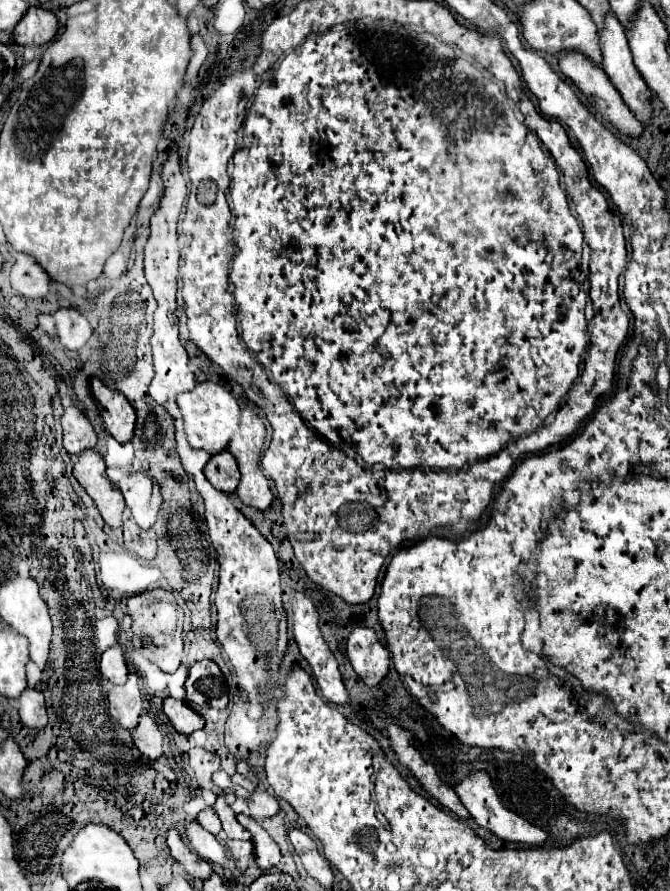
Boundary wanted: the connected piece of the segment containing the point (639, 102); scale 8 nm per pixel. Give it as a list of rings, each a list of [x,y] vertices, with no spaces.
[[[607,13],[607,17],[605,17],[605,29],[599,33],[599,39],[601,39],[601,51],[603,51],[603,71],[607,73],[607,77],[615,85],[615,89],[621,93],[623,101],[633,111],[637,121],[641,121],[643,125],[651,123],[649,121],[653,117],[651,91],[649,91],[645,79],[641,79],[641,73],[637,71],[637,67],[633,65],[633,57],[631,57],[631,51],[629,51],[629,43],[627,43],[627,37],[625,37],[623,25],[611,13]]]

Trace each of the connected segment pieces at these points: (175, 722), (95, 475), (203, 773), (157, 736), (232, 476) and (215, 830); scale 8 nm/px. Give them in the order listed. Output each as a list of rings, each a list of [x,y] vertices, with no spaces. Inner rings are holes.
[[[167,697],[163,701],[163,713],[169,717],[171,725],[183,735],[191,735],[193,731],[203,729],[205,725],[205,719],[199,713],[195,713],[185,701],[173,697]]]
[[[95,449],[83,451],[77,457],[73,475],[81,483],[81,487],[87,491],[87,495],[93,499],[105,523],[109,527],[121,527],[121,515],[125,509],[125,503],[117,487],[107,479],[103,457]]]
[[[195,747],[195,749],[189,751],[189,765],[195,771],[195,777],[197,777],[197,781],[199,781],[199,785],[203,789],[211,789],[217,795],[221,793],[221,789],[211,779],[213,773],[221,769],[219,757],[215,753],[209,753],[209,751],[201,749],[201,747]]]
[[[141,715],[139,717],[139,723],[137,723],[137,727],[131,731],[131,735],[133,735],[133,743],[135,743],[135,747],[143,753],[143,755],[147,755],[147,757],[151,757],[151,759],[157,759],[157,757],[161,757],[161,747],[163,747],[163,735],[161,735],[161,731],[159,731],[159,727],[155,725],[155,721],[149,717],[149,715]]]
[[[229,451],[213,455],[211,461],[205,465],[205,477],[215,489],[223,493],[233,493],[239,485],[239,469],[233,455]]]
[[[213,807],[203,809],[203,811],[197,815],[197,823],[199,823],[201,827],[205,827],[205,829],[207,829],[209,833],[213,833],[213,835],[219,835],[219,833],[221,833],[221,821],[219,821],[219,817],[217,817],[217,813],[215,813]]]

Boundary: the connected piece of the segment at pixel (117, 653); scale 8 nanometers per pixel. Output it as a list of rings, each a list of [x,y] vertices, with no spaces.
[[[121,645],[109,647],[101,655],[99,669],[101,669],[101,675],[107,677],[111,683],[115,683],[115,685],[125,683],[125,679],[127,679],[127,665],[125,665],[125,657],[123,657],[123,647]]]

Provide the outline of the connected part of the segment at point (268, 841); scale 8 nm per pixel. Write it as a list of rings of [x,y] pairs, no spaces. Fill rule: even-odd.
[[[237,815],[237,821],[251,833],[257,865],[261,869],[277,867],[277,863],[281,861],[281,851],[279,851],[279,845],[269,837],[269,833],[255,819],[251,819],[247,815]]]

